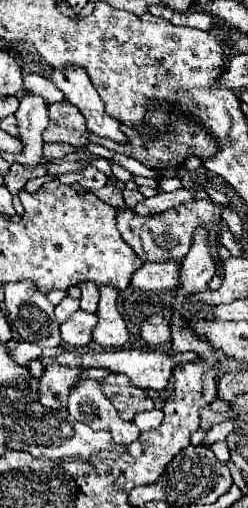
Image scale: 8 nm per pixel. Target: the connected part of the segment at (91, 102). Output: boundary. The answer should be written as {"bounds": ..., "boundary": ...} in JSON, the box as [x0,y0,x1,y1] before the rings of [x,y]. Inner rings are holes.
{"bounds":[50,68,128,144],"boundary":[[[70,68],[68,72],[52,72],[50,80],[54,82],[54,86],[58,90],[64,92],[66,100],[70,104],[74,104],[80,114],[86,118],[86,126],[90,132],[94,132],[96,136],[114,140],[116,144],[128,144],[128,136],[120,130],[120,122],[110,118],[104,110],[104,102],[98,96],[96,88],[92,86],[88,74],[82,68]]]}

